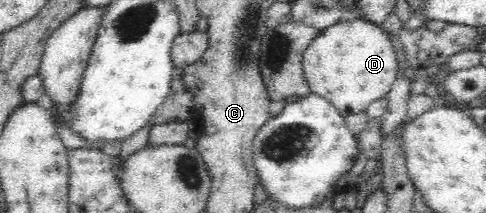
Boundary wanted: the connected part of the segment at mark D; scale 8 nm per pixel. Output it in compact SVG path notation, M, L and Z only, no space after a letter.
M359 18L321 29L306 46L301 66L310 92L324 98L341 114L365 112L371 102L385 97L399 70L395 43L383 28Z

